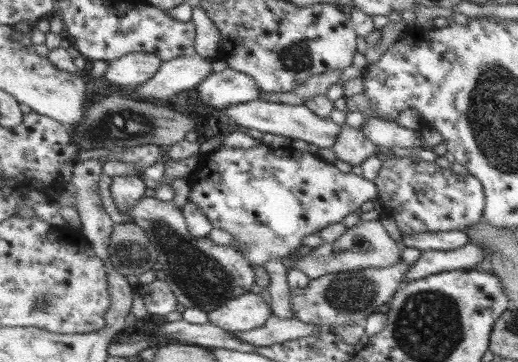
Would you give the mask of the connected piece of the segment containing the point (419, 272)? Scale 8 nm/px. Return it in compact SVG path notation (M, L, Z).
M472 242L465 247L451 251L426 250L421 252L420 257L404 274L404 284L416 281L416 279L424 279L428 275L442 273L442 271L477 269L487 259L485 249Z

